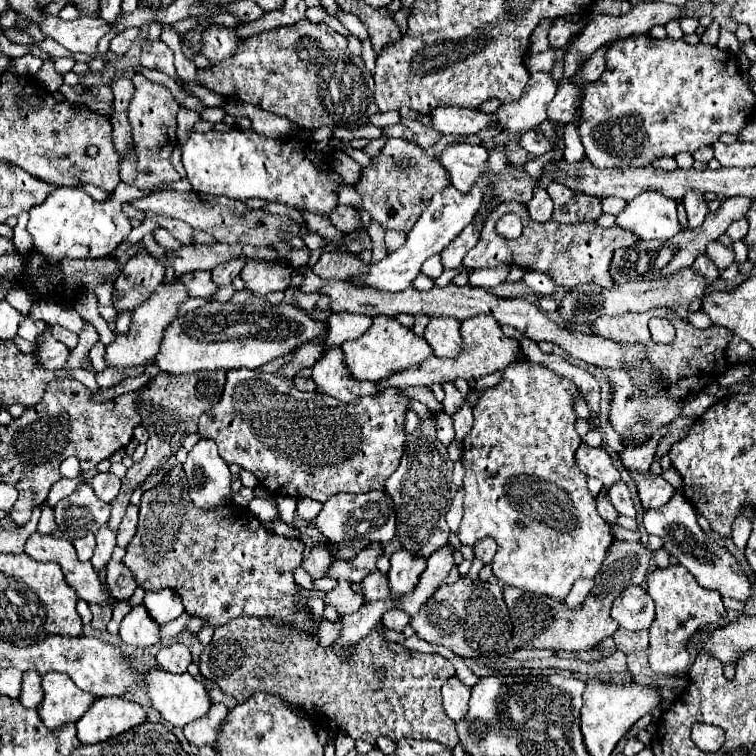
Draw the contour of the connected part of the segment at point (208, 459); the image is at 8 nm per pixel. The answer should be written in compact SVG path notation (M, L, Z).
M198 440L182 464L188 484L190 500L200 510L214 510L232 504L232 474L228 464L218 456L218 448L210 440Z

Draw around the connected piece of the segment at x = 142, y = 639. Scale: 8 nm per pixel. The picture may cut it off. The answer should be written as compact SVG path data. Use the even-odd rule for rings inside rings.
M140 604L124 616L120 624L120 638L124 644L132 644L136 648L150 648L160 642L160 628L150 622L146 608Z

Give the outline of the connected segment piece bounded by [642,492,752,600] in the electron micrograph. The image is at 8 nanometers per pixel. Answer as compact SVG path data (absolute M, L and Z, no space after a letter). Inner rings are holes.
M674 492L674 496L658 510L648 510L642 518L648 534L660 536L664 540L664 548L698 580L700 586L718 590L722 596L730 596L736 600L748 600L752 596L752 580L740 568L736 556L732 556L724 546L718 546L712 538L706 538L702 528L698 526L696 510L686 502L682 492Z

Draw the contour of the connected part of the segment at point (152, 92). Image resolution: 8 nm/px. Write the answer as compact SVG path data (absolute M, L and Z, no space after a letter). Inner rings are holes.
M136 74L132 78L134 82L134 96L130 98L128 104L128 120L132 126L132 136L134 136L134 150L138 156L138 178L134 182L136 188L140 190L156 190L164 180L168 182L176 182L180 180L180 174L172 168L170 164L170 152L176 144L176 112L180 108L180 104L176 102L176 98L172 96L172 92L162 86L156 84L148 78L144 78L142 74Z

